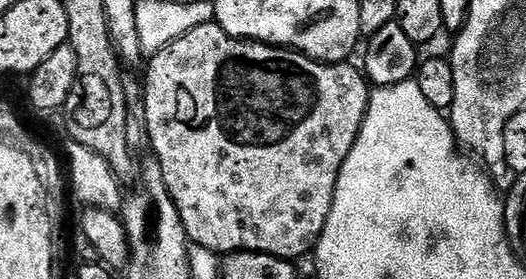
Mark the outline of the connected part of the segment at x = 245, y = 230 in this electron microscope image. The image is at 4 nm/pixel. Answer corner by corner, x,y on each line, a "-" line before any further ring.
206,23
198,25
197,28
190,29
184,36
178,37
177,40
166,45
157,55
151,56
147,60
148,72
142,78
142,108
144,107
144,123
148,126
148,139
152,142
152,151
156,154
156,159
160,162
159,178
163,180
164,188
168,191
169,198
172,199
173,205
176,206
177,212
180,214
180,221
184,227
184,234
188,236
193,244
196,243
200,247
205,247
208,251
220,251
219,253
231,253
233,251
257,251
258,253
266,253
273,255
279,259
287,259
296,261
299,255
304,255
315,248
316,243
320,239
320,234
324,232
326,221
330,217
330,209
334,201
334,193
336,192
336,182
340,176
342,165
346,161
346,157
350,153
350,149
354,145
354,141
358,137
358,133
364,124
364,114
368,112
368,97
370,94
369,84
366,82
363,74
359,70
356,71
351,66
351,62
343,63
320,63
317,59
307,59
305,55
301,55
298,51
285,49
283,47
274,47
270,43
261,43
259,41
249,41
246,39
234,39
222,30
215,23

